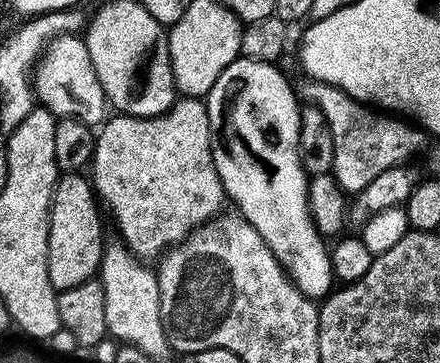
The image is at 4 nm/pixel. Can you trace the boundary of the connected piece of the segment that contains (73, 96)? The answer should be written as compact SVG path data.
M78 33L63 34L48 42L33 71L33 94L40 107L50 110L60 119L78 119L88 128L102 123L109 110L107 98L90 63L84 39Z

